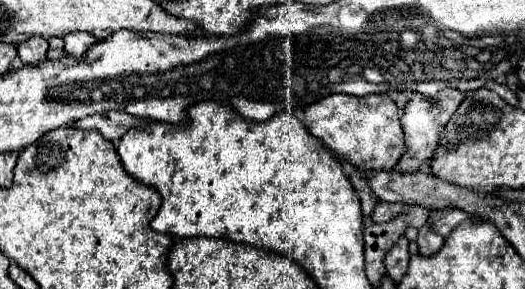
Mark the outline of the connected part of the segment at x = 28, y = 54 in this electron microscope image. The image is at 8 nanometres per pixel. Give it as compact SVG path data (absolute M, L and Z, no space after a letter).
M32 36L28 38L28 42L20 42L18 56L24 64L38 64L46 60L46 50L48 50L48 42L42 36Z

